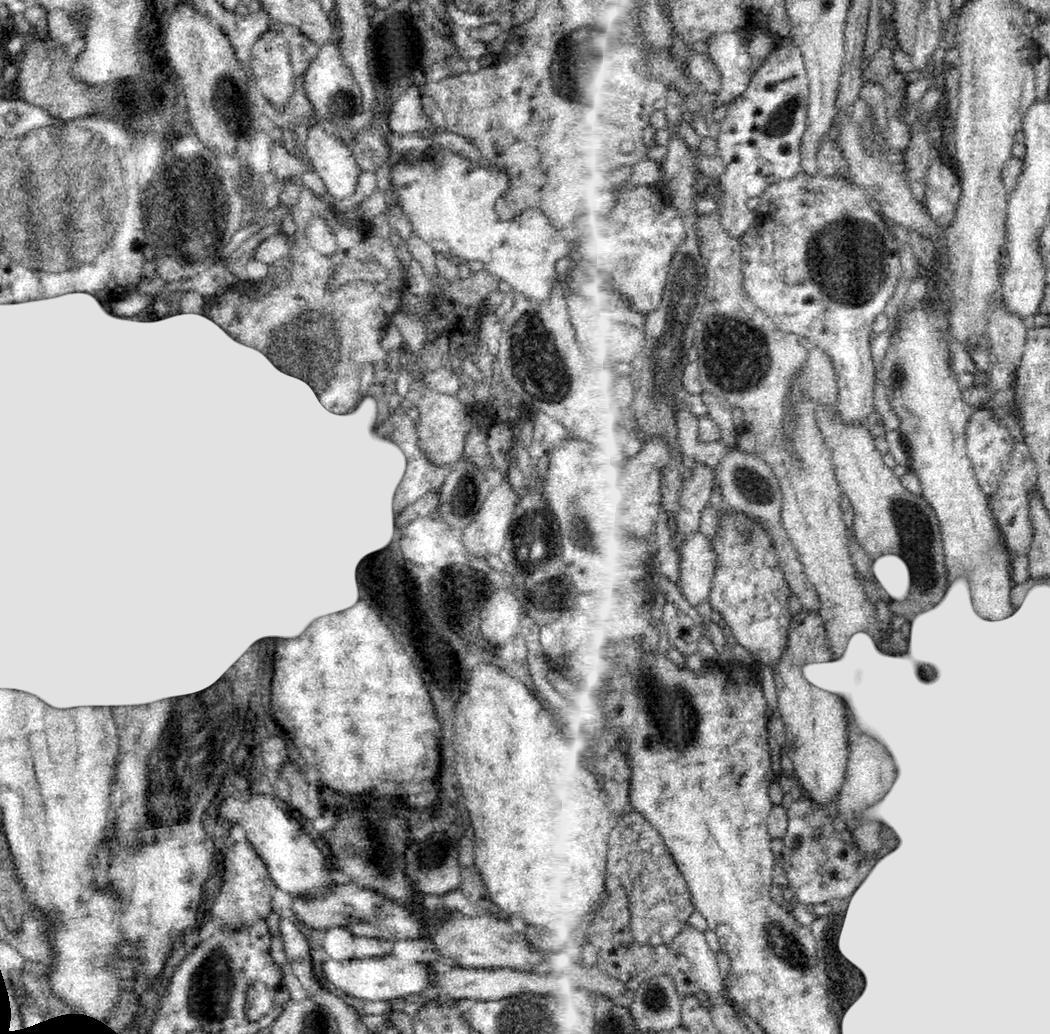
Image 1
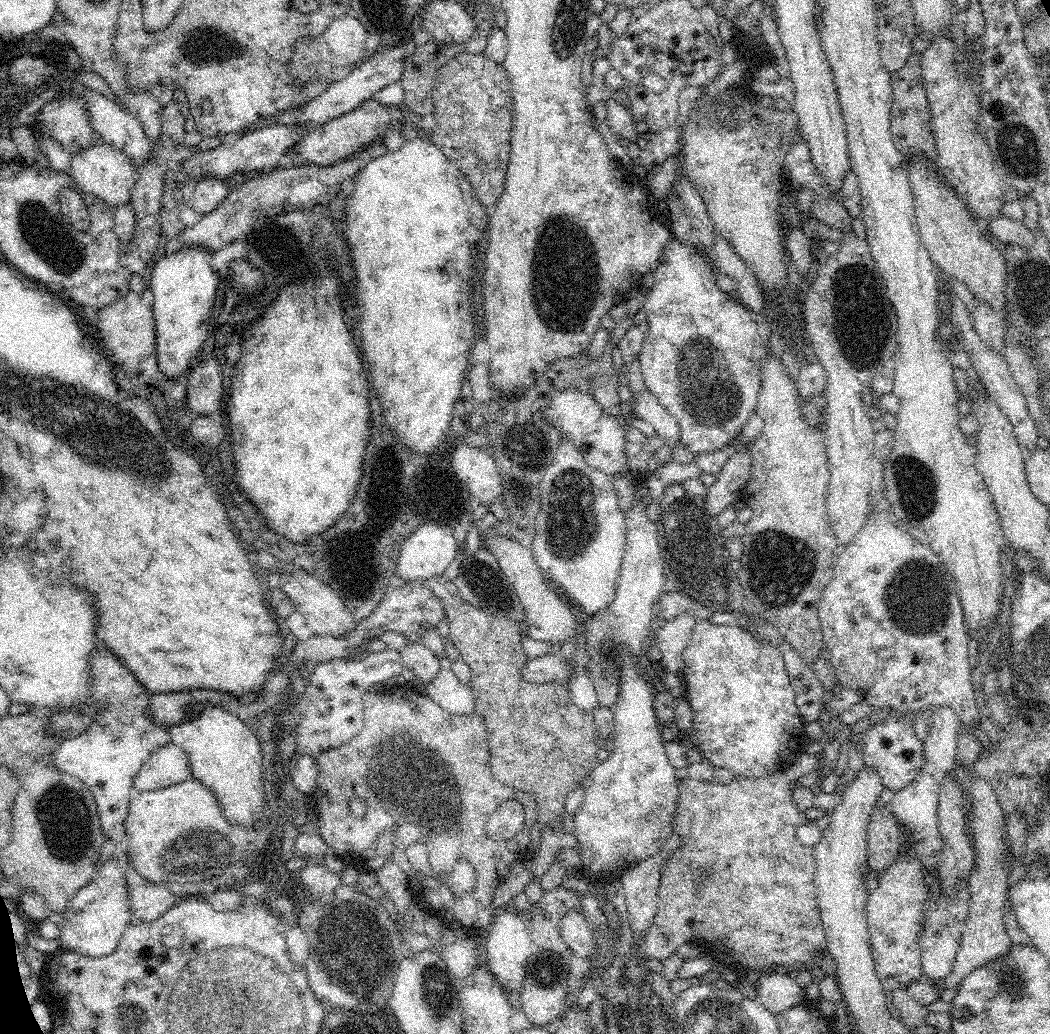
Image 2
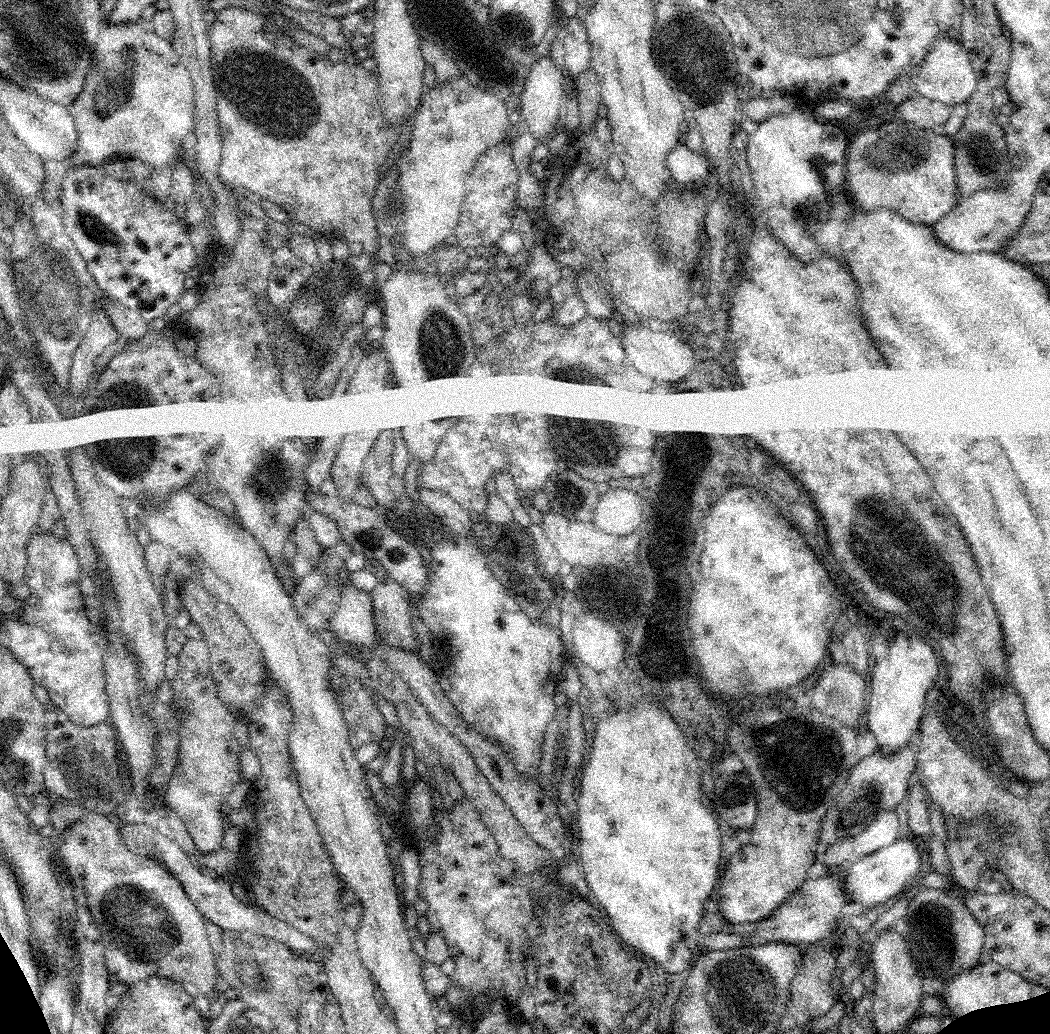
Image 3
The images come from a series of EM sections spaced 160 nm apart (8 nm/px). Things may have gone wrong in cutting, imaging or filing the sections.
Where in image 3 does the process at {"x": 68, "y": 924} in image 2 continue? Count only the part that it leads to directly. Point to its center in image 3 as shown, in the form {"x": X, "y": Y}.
{"x": 946, "y": 75}

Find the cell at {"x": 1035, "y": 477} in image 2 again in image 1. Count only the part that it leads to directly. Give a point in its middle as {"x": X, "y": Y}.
{"x": 1023, "y": 282}

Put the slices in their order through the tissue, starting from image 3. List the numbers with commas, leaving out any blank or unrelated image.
3, 1, 2

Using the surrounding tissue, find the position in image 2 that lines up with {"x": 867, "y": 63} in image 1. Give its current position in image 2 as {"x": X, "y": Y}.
{"x": 1023, "y": 771}

